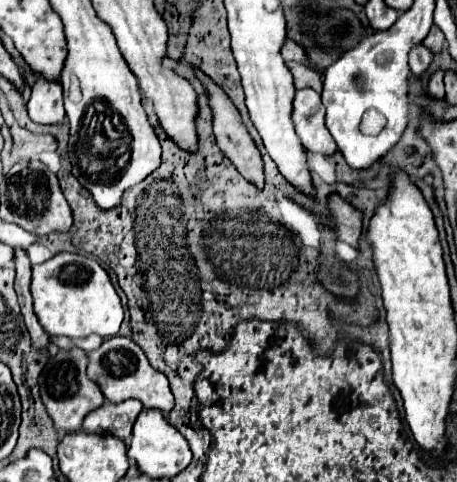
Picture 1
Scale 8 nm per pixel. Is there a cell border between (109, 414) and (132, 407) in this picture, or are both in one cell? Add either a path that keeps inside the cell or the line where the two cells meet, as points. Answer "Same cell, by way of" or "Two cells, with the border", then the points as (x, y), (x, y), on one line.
Same cell, by way of (120, 410)

